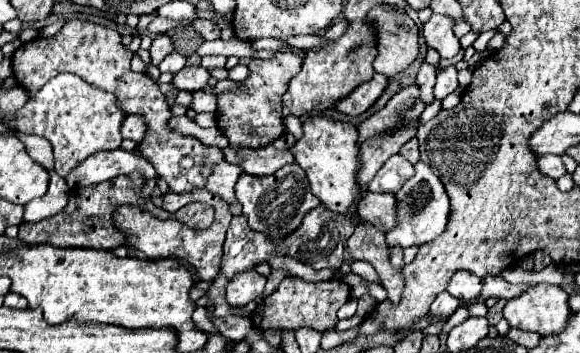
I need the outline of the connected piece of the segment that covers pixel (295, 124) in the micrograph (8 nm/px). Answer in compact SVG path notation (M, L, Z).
M287 116L285 120L283 120L283 132L289 132L289 134L293 134L295 138L301 138L301 120L299 118L295 118L295 116Z

